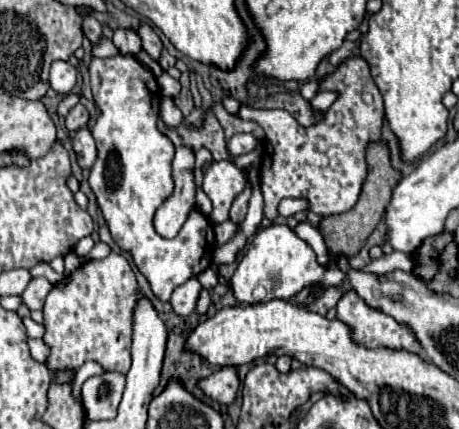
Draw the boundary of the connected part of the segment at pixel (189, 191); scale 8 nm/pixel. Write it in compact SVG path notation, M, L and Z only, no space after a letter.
M179 147L173 159L173 181L175 189L155 213L155 231L161 237L171 239L177 235L187 215L195 209L195 183L193 183L195 155L189 147Z

